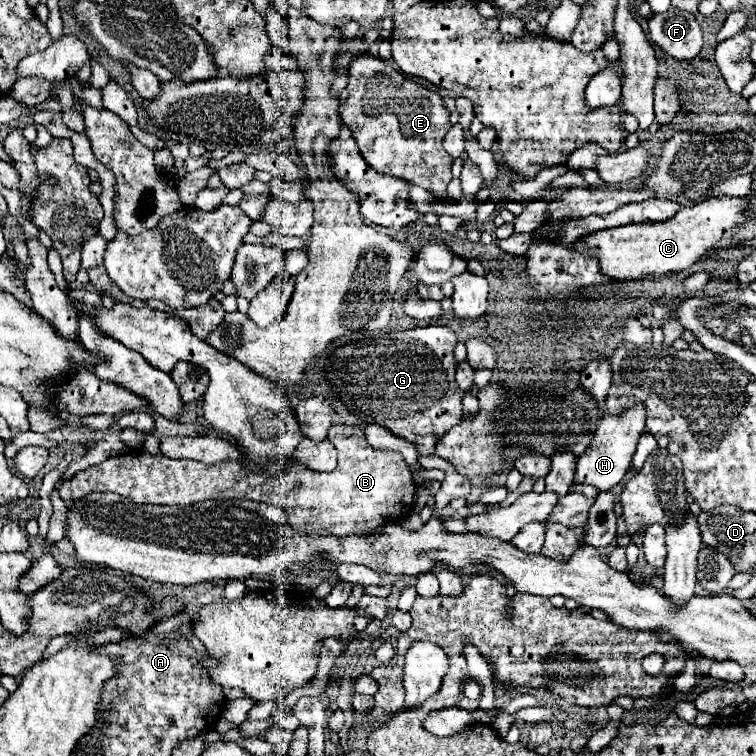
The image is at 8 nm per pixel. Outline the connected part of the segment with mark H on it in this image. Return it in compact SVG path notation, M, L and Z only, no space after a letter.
M637 404L635 408L629 408L625 414L621 416L603 416L603 420L597 426L597 432L593 436L591 448L587 448L587 452L583 456L577 458L577 468L575 468L575 484L591 484L597 490L611 490L613 486L617 486L633 460L635 454L635 446L639 442L639 436L643 432L645 426L645 410L643 404Z

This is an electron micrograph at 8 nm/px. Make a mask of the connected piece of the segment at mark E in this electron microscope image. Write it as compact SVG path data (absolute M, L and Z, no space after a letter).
M359 52L349 66L349 84L339 96L339 112L373 170L403 176L435 196L445 196L453 158L443 150L441 140L451 124L443 98L437 92L405 78L391 62Z

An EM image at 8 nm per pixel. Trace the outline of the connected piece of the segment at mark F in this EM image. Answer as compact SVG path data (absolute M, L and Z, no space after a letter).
M669 8L649 18L649 40L675 60L691 60L703 48L703 32L693 14Z

